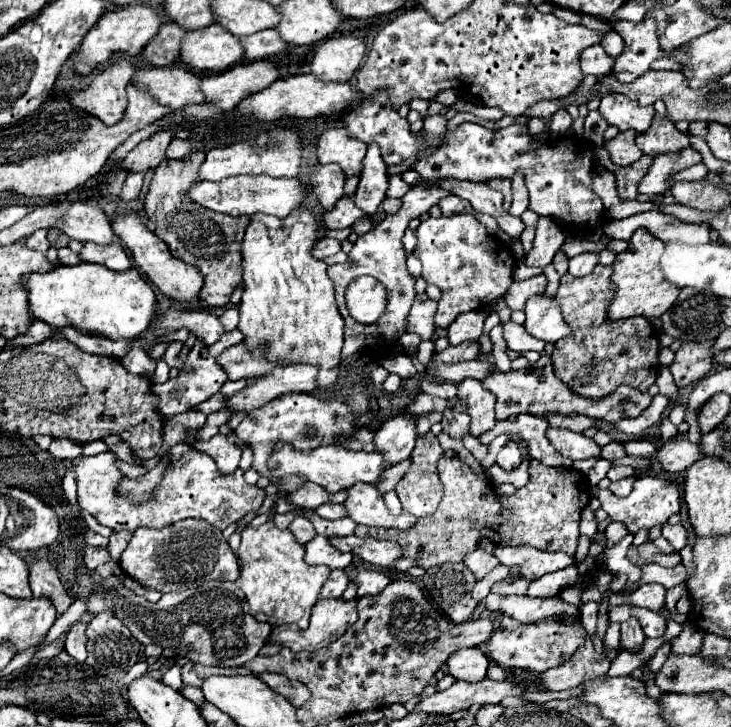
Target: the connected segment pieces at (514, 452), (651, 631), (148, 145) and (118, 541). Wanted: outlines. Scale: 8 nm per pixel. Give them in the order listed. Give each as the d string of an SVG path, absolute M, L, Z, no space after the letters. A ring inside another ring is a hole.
M509 441L507 447L503 447L503 449L499 451L499 455L497 455L497 465L499 465L501 469L505 469L505 471L511 471L511 469L515 469L519 463L521 463L519 447L517 447L515 441Z
M637 609L637 617L639 617L643 633L647 637L661 637L661 635L665 635L665 617L661 617L659 613L649 611L649 609Z
M163 129L161 133L151 135L149 139L141 141L125 159L123 159L123 167L129 169L131 173L137 171L147 171L151 167L157 167L163 159L165 159L165 151L169 147L169 143L173 141L173 131L171 129Z
M113 533L113 535L109 537L109 551L111 551L111 557L113 557L115 561L119 561L121 553L123 553L123 549L127 547L127 543L129 543L131 537L133 537L131 533Z

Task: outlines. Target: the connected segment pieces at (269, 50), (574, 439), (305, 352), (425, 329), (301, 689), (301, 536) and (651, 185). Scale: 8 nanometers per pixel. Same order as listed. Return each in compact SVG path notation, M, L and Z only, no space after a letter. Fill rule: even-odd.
M265 29L255 35L241 37L241 43L245 47L245 57L249 61L267 59L271 55L287 51L287 47L289 47L285 41L281 41L281 35L277 33L277 29Z
M549 427L547 435L551 445L569 459L589 459L589 457L599 457L601 453L601 447L593 439L587 439L585 435L577 435L569 429Z
M309 207L293 209L289 217L279 219L273 215L255 213L249 215L249 225L245 229L243 239L243 281L245 291L239 305L241 319L239 331L245 335L245 343L249 349L257 349L267 345L267 359L279 361L283 365L291 363L309 363L319 367L317 383L321 389L329 387L337 379L337 369L341 365L339 355L343 347L343 317L337 309L335 301L335 281L327 275L327 263L313 257L313 245L317 243L319 223L315 213Z
M419 293L407 317L407 333L417 333L423 339L431 339L433 329L435 329L433 325L435 311L437 311L437 303L429 299L425 293Z
M263 673L259 677L273 691L283 695L293 707L301 707L301 705L305 705L305 701L309 701L309 689L305 689L305 685L301 685L299 681L291 681L285 675L279 675L279 673Z
M295 517L291 523L289 523L289 531L295 535L295 539L305 545L309 539L313 539L315 535L315 529L313 529L313 523L307 519L307 517Z
M687 147L679 153L661 153L661 155L657 155L653 165L649 167L647 175L639 183L639 193L647 193L647 195L667 193L671 189L669 177L673 177L673 173L679 173L685 167L691 167L699 161L701 161L699 151L695 151L691 147Z

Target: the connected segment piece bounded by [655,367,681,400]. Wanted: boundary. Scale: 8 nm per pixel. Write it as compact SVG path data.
M661 367L659 369L658 376L655 383L659 388L659 393L667 395L670 399L680 400L681 394L680 389L675 385L673 376L669 371L668 367Z

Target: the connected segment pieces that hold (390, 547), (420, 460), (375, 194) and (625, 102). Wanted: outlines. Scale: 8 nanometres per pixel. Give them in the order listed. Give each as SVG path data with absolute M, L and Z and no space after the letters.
M349 535L349 537L341 537L341 539L331 539L331 543L341 549L341 551L349 551L359 555L361 559L369 561L375 567L391 567L395 561L403 559L401 553L401 545L397 545L395 541L381 541L381 539L361 539L357 535Z
M433 433L419 435L411 453L413 463L395 487L403 509L415 517L431 515L443 497L443 485L437 475L437 459L441 453L443 449Z
M369 145L367 155L363 159L363 173L359 187L355 191L355 203L361 207L365 213L373 215L377 213L381 201L385 199L387 191L387 165L381 159L381 153L377 145Z
M605 93L601 99L599 113L609 125L619 127L619 131L635 129L637 133L645 133L653 121L653 105L641 107L633 99L619 93Z

